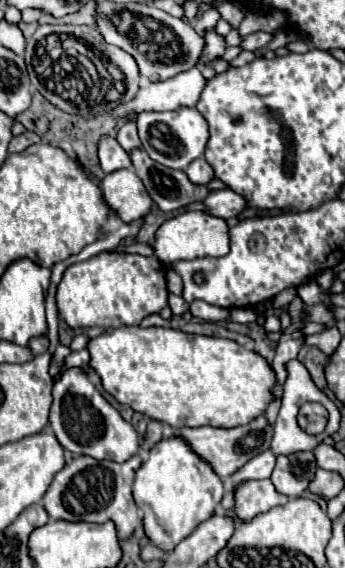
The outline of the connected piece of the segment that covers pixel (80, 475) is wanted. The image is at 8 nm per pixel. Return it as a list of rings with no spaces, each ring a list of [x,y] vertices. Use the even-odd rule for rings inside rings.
[[[91,456],[73,458],[63,470],[59,470],[43,496],[43,506],[47,514],[55,520],[87,520],[87,522],[115,522],[119,540],[131,538],[137,522],[139,508],[133,500],[133,478],[137,468],[141,466],[139,456],[131,456],[127,462],[117,464],[111,460],[95,460]]]

